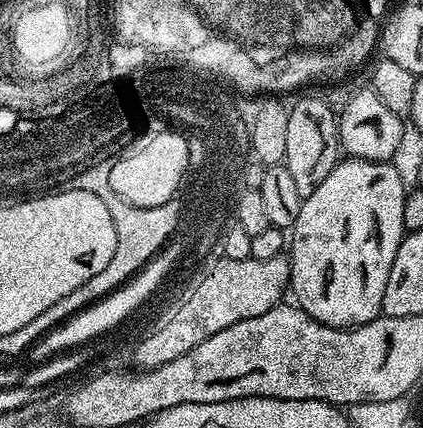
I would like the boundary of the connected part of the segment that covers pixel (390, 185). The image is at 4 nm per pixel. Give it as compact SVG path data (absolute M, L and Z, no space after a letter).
M345 157L338 162L337 166L331 169L331 173L327 173L327 177L323 177L323 185L319 185L315 189L315 193L302 198L299 217L295 217L291 228L291 238L287 243L289 285L291 295L297 298L294 299L296 306L303 308L311 317L315 317L315 321L326 323L332 327L358 327L364 323L370 323L370 321L382 314L383 289L387 289L387 277L391 277L391 265L395 261L395 253L399 253L401 240L407 234L405 218L403 217L406 194L406 185L399 177L399 173L393 168L392 162L376 163L375 161L367 161L366 159Z

